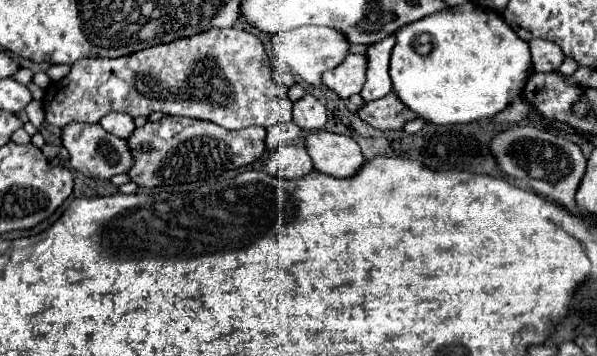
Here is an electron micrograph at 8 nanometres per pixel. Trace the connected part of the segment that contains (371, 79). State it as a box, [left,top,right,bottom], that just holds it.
[360,35,396,101]

